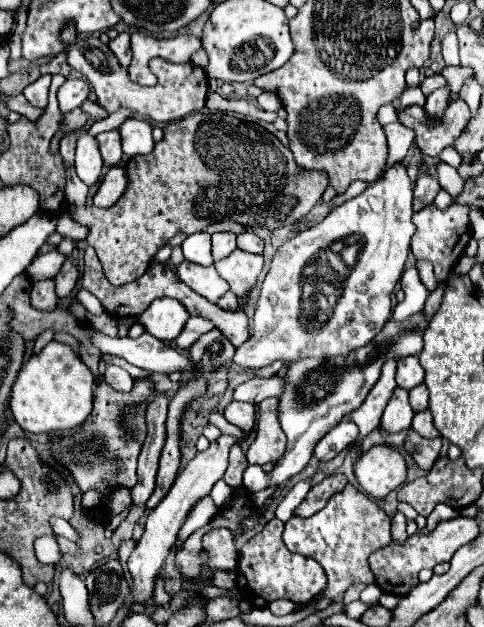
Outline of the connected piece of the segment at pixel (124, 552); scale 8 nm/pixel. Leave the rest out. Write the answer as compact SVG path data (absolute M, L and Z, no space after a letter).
M127 541L127 543L123 543L123 545L119 547L119 561L121 561L123 575L125 575L125 579L129 585L133 585L133 581L131 581L133 577L131 577L131 573L128 571L127 559L129 559L131 551L133 551L133 547L135 547L135 541Z

